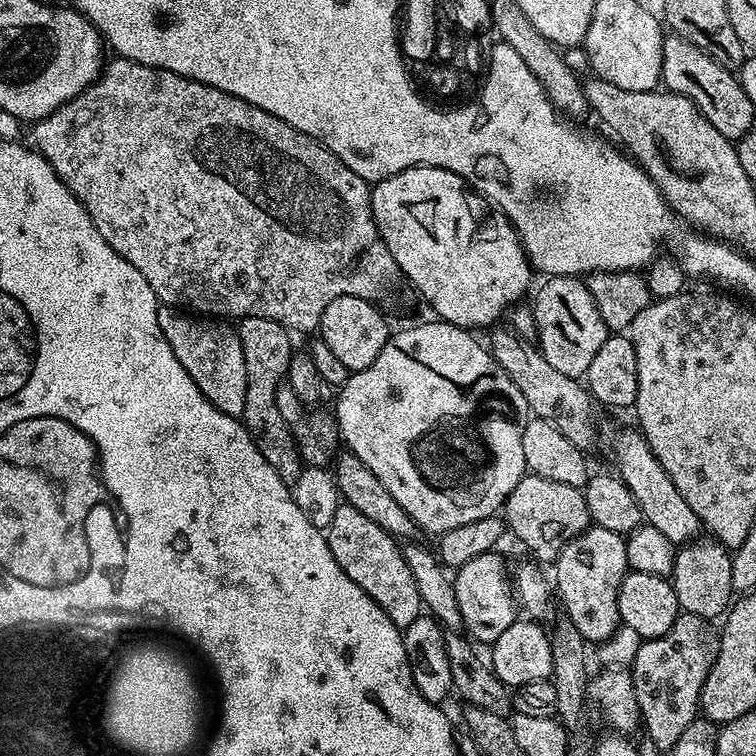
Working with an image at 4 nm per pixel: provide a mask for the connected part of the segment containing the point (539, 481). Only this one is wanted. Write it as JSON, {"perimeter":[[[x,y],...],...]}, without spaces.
{"perimeter":[[[525,474],[518,486],[514,486],[508,501],[504,503],[502,516],[507,531],[511,535],[513,532],[537,556],[537,561],[556,561],[564,547],[590,527],[586,498],[581,489],[566,486],[566,482],[550,482],[550,478],[531,474]]]}

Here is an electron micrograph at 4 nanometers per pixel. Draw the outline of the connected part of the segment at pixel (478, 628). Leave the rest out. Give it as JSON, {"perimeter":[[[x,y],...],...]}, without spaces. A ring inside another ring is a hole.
{"perimeter":[[[493,550],[486,554],[478,554],[478,558],[470,558],[466,566],[457,568],[454,572],[458,610],[462,610],[464,623],[463,631],[477,645],[491,646],[518,619],[510,572],[504,569],[504,560],[498,553],[499,551]]]}

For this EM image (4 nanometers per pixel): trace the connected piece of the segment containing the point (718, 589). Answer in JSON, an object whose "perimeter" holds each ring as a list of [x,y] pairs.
{"perimeter":[[[697,538],[677,551],[670,579],[674,594],[678,594],[678,602],[683,611],[715,621],[727,613],[734,600],[732,557],[729,549],[725,548],[719,540],[704,539]]]}

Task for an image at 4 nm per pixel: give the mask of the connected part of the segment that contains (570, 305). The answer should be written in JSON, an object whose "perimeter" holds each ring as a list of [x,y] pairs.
{"perimeter":[[[549,276],[543,282],[545,284],[536,292],[536,301],[532,300],[530,304],[537,320],[534,335],[540,353],[558,374],[583,377],[594,354],[598,354],[598,346],[606,342],[609,330],[599,317],[598,306],[594,306],[594,298],[590,298],[588,285],[581,277]]]}

